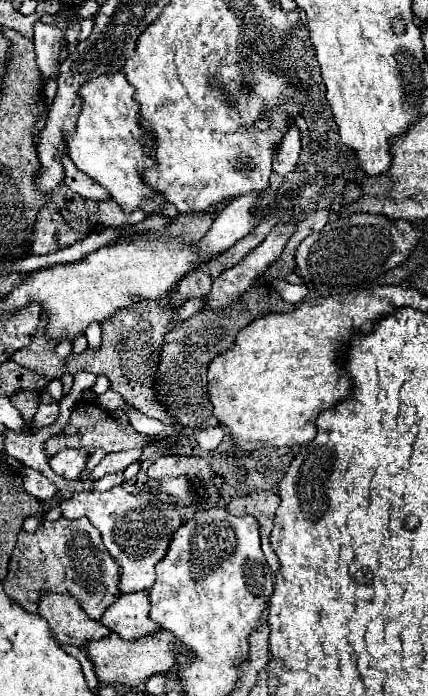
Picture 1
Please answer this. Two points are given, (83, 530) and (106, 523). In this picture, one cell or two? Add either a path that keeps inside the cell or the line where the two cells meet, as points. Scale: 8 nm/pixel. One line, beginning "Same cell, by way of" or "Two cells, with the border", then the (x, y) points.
Two cells, with the border (61, 517), (67, 519), (85, 517), (85, 519), (91, 520), (92, 526), (95, 526), (100, 531), (106, 550), (110, 552), (112, 558), (117, 562)

